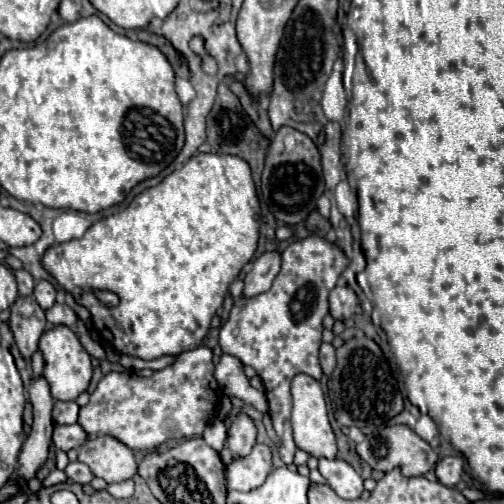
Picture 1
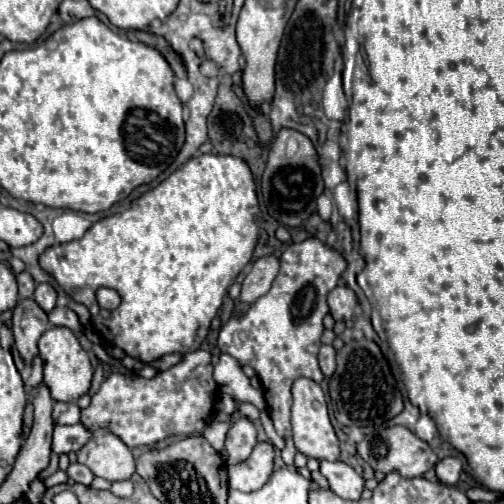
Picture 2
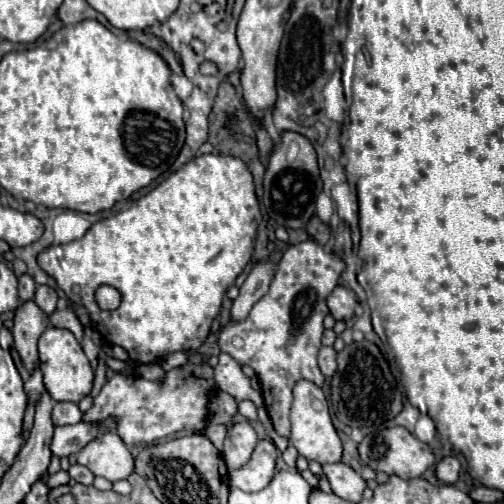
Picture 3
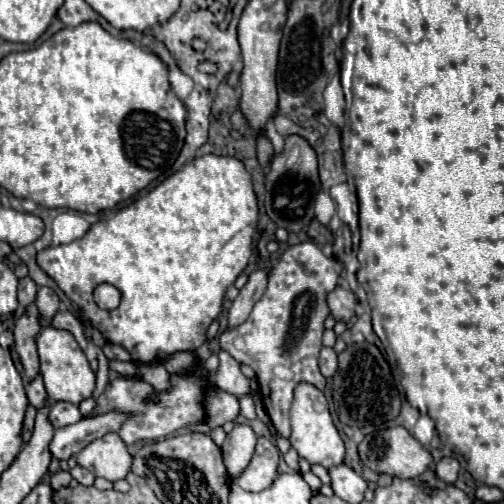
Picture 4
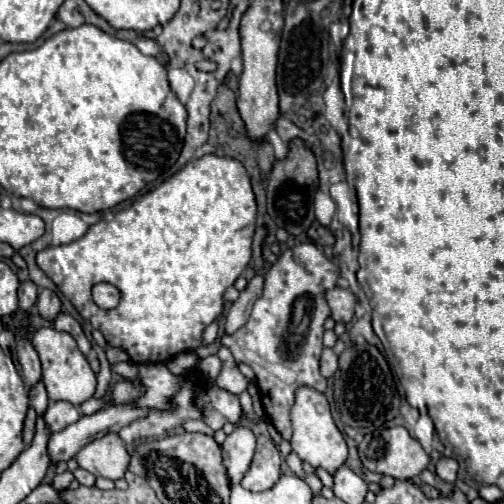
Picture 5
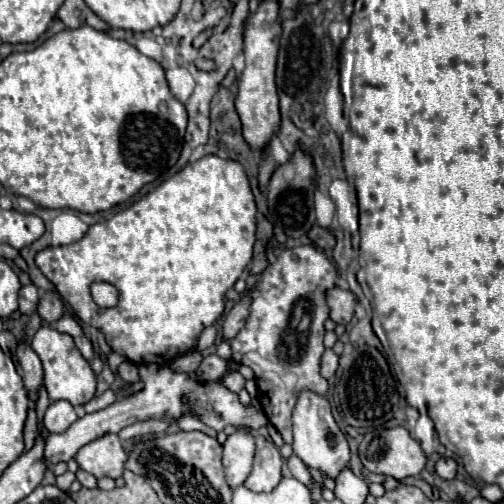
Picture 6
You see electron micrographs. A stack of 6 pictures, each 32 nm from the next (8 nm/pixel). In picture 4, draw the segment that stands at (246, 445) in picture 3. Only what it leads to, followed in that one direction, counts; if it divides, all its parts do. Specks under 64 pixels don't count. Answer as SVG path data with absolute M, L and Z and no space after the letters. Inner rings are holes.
M236 424L234 430L226 436L222 444L222 454L230 476L236 476L236 472L242 472L248 466L256 440L258 438L248 424Z

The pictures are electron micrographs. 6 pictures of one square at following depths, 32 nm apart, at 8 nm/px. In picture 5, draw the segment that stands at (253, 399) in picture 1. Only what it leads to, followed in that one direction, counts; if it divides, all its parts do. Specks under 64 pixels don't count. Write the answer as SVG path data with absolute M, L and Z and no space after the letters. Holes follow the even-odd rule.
M220 348L218 350L218 356L220 356L220 360L222 360L222 370L220 370L220 374L218 374L218 378L214 380L220 388L224 388L224 390L228 390L228 392L232 392L232 394L240 394L240 392L244 392L246 390L246 378L242 376L242 372L238 370L238 364L236 364L236 360L232 358L232 354L228 352L228 348Z

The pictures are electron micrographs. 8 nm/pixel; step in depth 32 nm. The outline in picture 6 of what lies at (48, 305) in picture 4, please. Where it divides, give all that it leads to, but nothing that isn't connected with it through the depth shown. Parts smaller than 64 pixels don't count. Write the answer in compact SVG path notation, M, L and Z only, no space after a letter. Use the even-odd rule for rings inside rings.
M46 292L46 296L40 298L40 302L38 302L38 314L48 324L54 324L64 314L64 306L62 306L60 298L54 292Z

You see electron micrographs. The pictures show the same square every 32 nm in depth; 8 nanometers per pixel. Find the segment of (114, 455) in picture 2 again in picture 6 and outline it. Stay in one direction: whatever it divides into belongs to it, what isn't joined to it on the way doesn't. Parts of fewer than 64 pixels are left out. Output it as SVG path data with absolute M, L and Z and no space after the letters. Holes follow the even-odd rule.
M106 434L98 440L92 440L76 454L76 462L82 470L94 474L96 478L108 476L112 480L120 478L128 454L122 448L122 442L116 434Z

